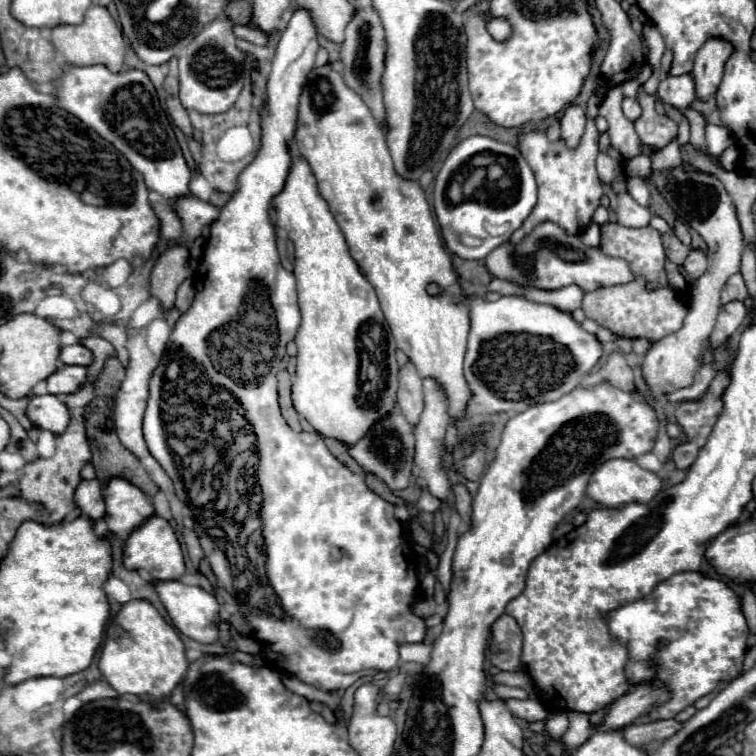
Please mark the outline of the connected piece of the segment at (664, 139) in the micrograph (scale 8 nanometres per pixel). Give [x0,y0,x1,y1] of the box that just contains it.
[634,89,678,149]

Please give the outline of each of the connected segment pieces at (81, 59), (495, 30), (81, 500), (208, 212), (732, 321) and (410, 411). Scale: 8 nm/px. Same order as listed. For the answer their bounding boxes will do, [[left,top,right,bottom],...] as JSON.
[[52,5,124,71],[488,19,510,41],[74,479,106,521],[176,197,218,243],[710,301,748,347],[398,363,424,427]]

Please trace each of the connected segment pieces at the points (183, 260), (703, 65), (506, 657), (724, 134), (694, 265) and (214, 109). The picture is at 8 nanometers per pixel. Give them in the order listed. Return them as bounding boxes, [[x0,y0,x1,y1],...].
[[150,245,190,311],[692,37,734,99],[490,615,522,671],[706,125,736,157],[684,249,706,279],[178,17,248,113]]

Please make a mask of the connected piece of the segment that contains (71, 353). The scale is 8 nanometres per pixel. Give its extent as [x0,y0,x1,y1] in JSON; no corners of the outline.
[58,343,92,365]

